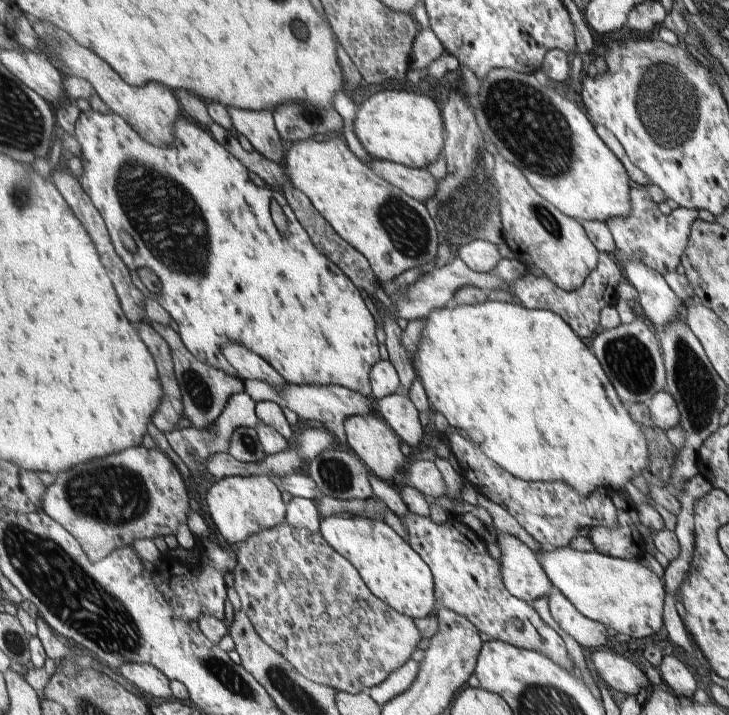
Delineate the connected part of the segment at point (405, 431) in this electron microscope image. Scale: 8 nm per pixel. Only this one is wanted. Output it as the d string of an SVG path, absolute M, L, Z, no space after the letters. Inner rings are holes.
M402 392L385 396L378 401L378 414L411 447L416 447L421 442L426 429L420 423L418 413L410 397Z

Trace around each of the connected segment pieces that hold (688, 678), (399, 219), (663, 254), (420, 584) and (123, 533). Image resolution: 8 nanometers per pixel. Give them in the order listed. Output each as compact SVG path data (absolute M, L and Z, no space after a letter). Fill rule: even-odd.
M665 656L659 667L661 678L668 682L668 686L674 690L676 695L694 698L698 684L694 674L688 670L684 663L676 659L675 656Z
M343 137L312 138L308 141L298 141L287 145L283 166L291 183L304 192L313 202L325 219L334 227L350 246L361 251L373 267L380 284L391 282L402 272L410 268L418 268L435 260L438 248L438 233L434 220L430 218L422 201L414 200L405 191L386 182L376 172L370 170L344 141Z
M644 186L631 188L631 213L627 217L614 217L608 219L607 224L616 244L616 253L623 262L634 261L645 264L659 275L666 272L676 272L681 264L692 223L698 218L696 209L679 207L669 215L664 215L658 209L652 196Z
M361 516L324 517L319 522L319 533L357 567L366 586L394 610L413 619L426 618L435 610L435 579L428 563L384 521Z
M134 447L122 452L86 461L72 469L58 473L45 494L43 512L61 523L73 534L90 560L94 562L112 554L116 549L133 545L138 538L150 538L158 543L165 537L176 536L178 527L188 520L188 492L186 484L172 460L159 449Z

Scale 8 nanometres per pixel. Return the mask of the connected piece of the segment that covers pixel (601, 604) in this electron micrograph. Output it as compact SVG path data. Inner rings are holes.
M558 547L551 551L541 549L541 554L538 554L541 565L544 567L547 577L550 582L584 616L592 620L605 624L608 628L614 628L616 632L628 634L632 638L647 638L655 632L658 632L663 621L663 612L665 605L666 589L662 578L659 578L652 570L646 568L638 560L631 561L626 559L619 559L618 557L611 557L600 554L595 550L592 552L582 552L573 549L572 547Z

